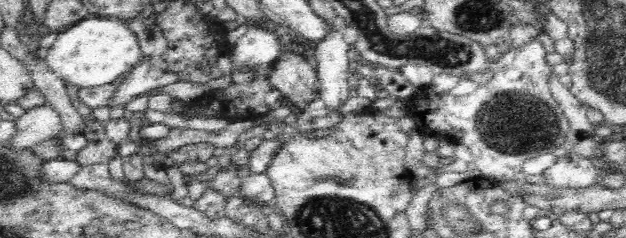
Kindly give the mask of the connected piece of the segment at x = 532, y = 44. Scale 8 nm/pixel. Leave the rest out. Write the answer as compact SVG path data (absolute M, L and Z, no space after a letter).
M540 32L536 33L530 40L527 40L524 44L521 44L516 50L514 50L513 58L510 62L501 68L496 68L496 72L492 72L486 78L486 83L478 86L478 88L473 92L469 93L466 96L452 96L452 94L448 94L447 92L440 92L440 90L432 90L432 88L424 87L420 89L418 92L414 93L414 95L407 100L406 106L406 116L408 118L412 118L414 120L414 124L416 125L416 130L418 132L422 132L424 137L426 136L436 136L436 138L440 140L446 140L451 144L462 144L462 146L466 146L466 148L470 149L473 160L477 169L482 178L490 178L495 182L499 181L508 181L519 180L521 177L521 168L522 163L526 162L529 158L532 158L540 153L545 152L553 152L557 147L564 146L564 142L567 136L567 132L570 129L570 122L567 119L567 116L562 112L562 109L558 106L558 103L552 98L552 95L549 93L549 89L547 86L547 80L552 74L552 66L549 66L546 63L546 50L544 49L544 44L542 44L542 38L540 38Z

